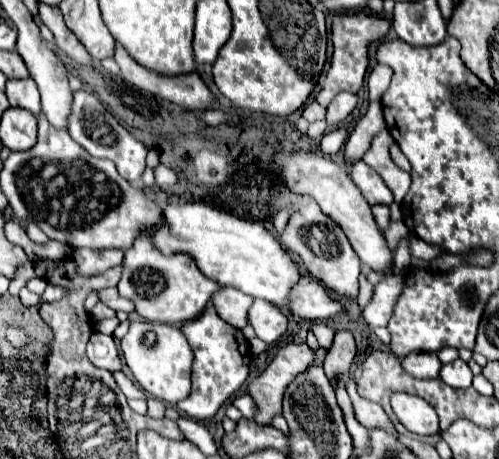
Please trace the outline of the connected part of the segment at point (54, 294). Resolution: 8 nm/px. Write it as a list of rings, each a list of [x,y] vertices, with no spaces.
[[[48,284],[46,292],[42,294],[42,300],[44,302],[52,302],[52,300],[60,300],[62,296],[66,296],[66,288],[60,288],[60,286],[54,286],[54,284]]]

